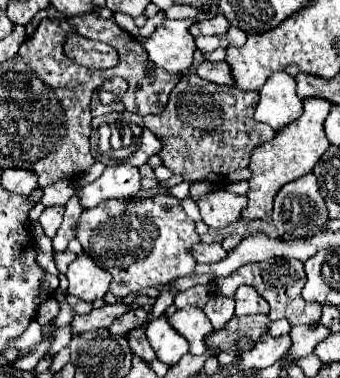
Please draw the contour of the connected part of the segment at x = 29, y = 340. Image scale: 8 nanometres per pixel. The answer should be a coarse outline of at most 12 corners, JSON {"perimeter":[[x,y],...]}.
{"perimeter":[[33,320],[19,338],[19,348],[29,352],[41,342],[41,326]]}

